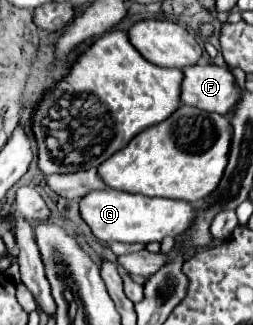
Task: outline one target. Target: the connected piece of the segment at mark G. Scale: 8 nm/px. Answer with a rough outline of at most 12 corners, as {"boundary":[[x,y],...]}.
{"boundary":[[110,187],[82,197],[100,241],[160,243],[194,225],[186,201]]}

